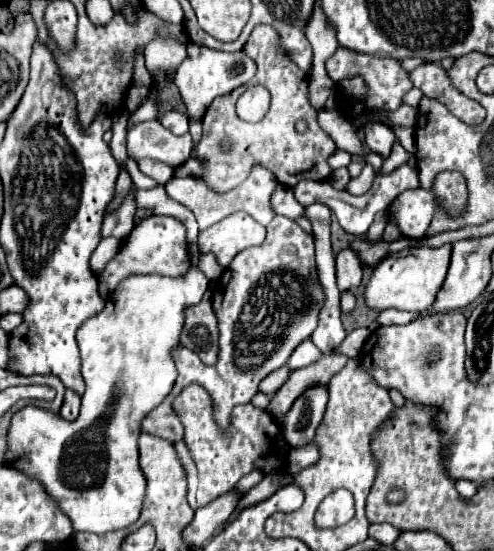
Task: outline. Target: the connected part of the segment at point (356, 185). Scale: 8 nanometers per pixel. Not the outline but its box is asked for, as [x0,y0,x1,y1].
[345,165,375,195]

